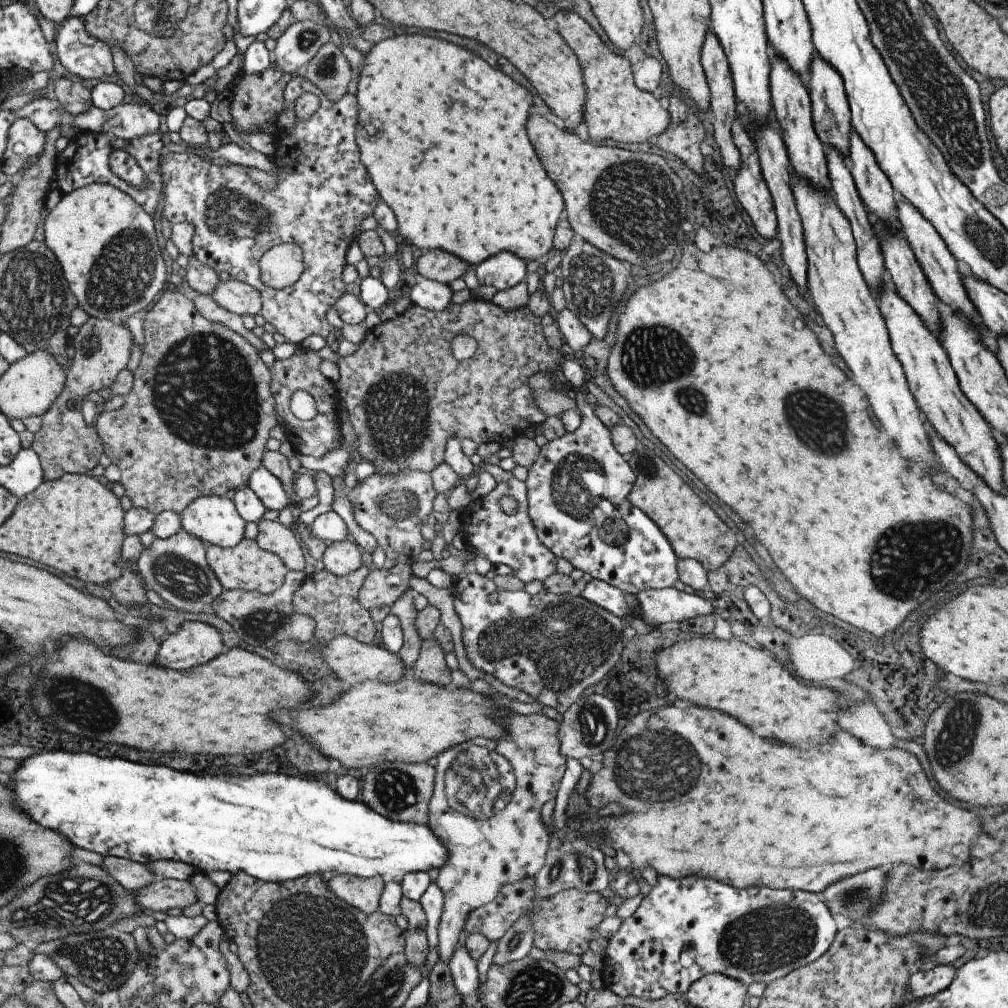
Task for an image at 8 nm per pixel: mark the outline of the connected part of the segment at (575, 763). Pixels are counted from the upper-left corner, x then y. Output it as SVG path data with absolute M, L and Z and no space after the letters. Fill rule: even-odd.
M570 756L565 759L565 772L563 772L561 780L559 780L559 788L555 792L554 809L551 817L551 820L555 821L556 825L565 831L567 828L564 827L564 811L567 810L567 799L571 795L571 791L577 783L583 769L578 759L571 758Z

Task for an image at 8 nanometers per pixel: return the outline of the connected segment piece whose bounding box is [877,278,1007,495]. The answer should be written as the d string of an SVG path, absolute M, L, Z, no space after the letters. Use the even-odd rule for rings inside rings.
M887 278L886 281L877 294L877 306L883 317L893 354L901 363L909 390L926 424L932 426L935 434L951 446L960 461L980 476L994 493L1006 494L996 439L998 436L961 392L957 377L938 338L921 322L909 304L901 300Z

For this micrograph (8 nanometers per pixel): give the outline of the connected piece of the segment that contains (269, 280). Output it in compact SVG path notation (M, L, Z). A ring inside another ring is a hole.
M293 243L271 247L258 262L260 281L272 289L282 289L297 282L302 270L302 250Z

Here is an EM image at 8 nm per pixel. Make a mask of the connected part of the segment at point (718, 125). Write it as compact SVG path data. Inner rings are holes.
M708 28L708 31L705 33L705 38L702 47L700 48L700 63L710 92L708 109L713 115L713 138L719 149L721 162L723 163L723 166L733 168L733 170L737 172L741 161L740 152L733 144L730 133L731 123L737 118L731 73L729 72L728 62L724 52L721 50L721 45L717 42L715 35L711 32L710 28Z

